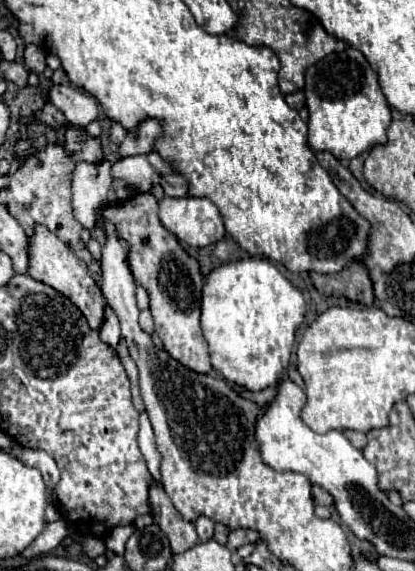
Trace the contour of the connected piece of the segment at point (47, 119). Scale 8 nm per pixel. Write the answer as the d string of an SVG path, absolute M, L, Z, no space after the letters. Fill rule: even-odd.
M46 103L46 105L42 107L42 111L34 117L34 121L44 121L46 125L50 125L50 127L54 127L54 129L66 123L64 113L62 113L60 109L56 109L52 103Z

